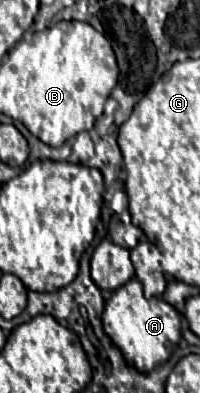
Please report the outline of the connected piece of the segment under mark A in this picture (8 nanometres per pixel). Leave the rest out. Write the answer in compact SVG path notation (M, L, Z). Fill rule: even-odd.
M136 278L114 290L112 298L106 302L102 322L106 334L122 350L124 358L132 362L140 372L154 370L158 364L166 362L182 338L180 314L162 298L146 300L142 294L142 284Z

